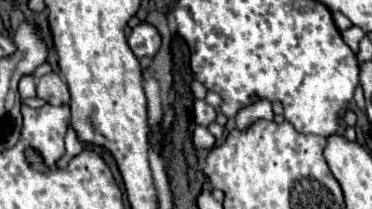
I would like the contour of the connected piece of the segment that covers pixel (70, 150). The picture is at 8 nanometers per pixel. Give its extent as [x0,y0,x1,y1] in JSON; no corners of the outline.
[58,129,82,167]

